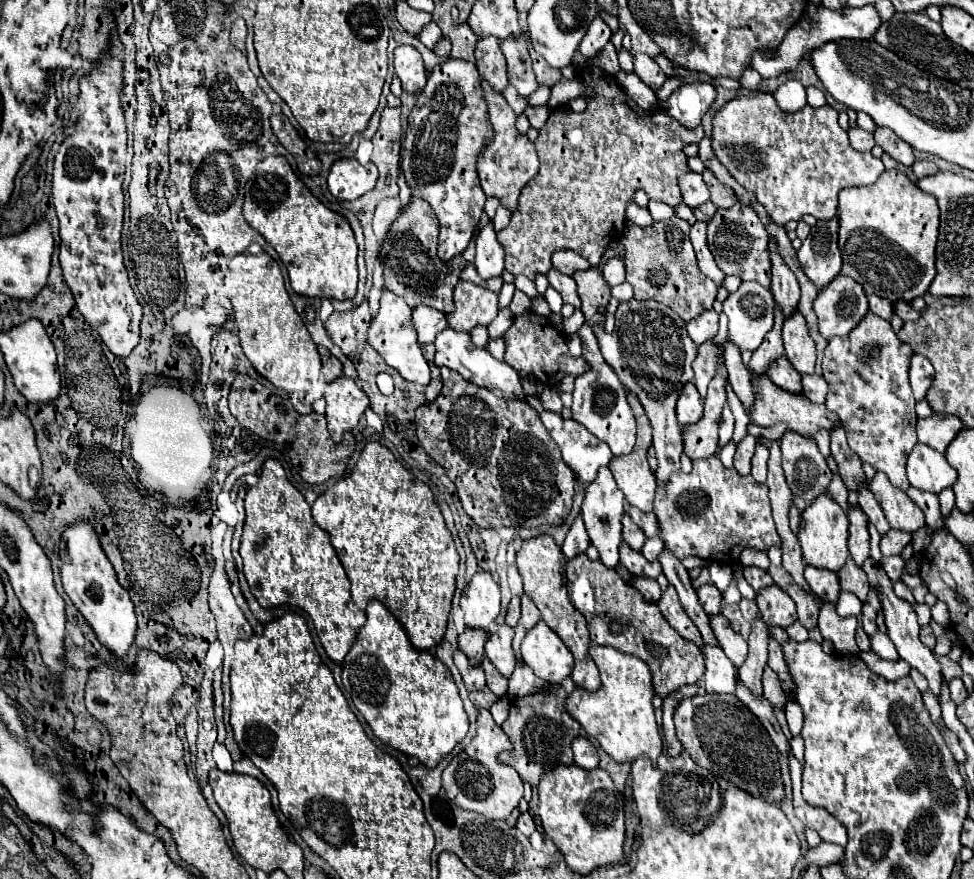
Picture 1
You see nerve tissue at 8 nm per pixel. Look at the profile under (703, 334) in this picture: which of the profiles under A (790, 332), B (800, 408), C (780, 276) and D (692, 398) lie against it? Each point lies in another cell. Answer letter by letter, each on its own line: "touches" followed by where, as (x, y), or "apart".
A: apart
B: apart
C: apart
D: apart

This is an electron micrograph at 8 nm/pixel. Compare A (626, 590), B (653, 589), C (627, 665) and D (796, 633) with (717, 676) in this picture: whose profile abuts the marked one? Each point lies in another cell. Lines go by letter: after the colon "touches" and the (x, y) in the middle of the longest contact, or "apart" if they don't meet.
A: touches (704, 665)
B: apart
C: apart
D: apart

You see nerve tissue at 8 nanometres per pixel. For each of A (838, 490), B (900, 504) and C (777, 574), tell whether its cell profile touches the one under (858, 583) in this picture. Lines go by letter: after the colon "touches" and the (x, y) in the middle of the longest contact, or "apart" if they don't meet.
A: apart
B: apart
C: apart

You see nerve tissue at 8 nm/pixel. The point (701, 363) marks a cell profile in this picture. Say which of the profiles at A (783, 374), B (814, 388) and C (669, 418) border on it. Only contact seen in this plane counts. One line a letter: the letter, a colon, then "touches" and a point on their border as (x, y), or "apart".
A: apart
B: apart
C: touches (692, 362)

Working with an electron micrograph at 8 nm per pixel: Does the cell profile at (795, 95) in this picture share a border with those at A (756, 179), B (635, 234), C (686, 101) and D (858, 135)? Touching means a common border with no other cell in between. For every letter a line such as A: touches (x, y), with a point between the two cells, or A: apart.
A: touches (783, 108)
B: apart
C: apart
D: apart

